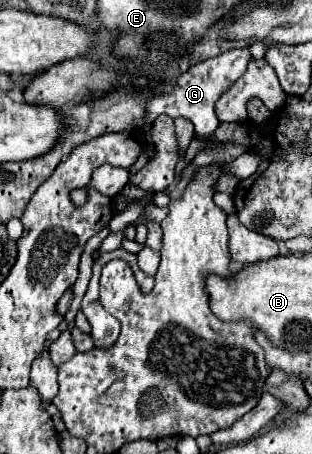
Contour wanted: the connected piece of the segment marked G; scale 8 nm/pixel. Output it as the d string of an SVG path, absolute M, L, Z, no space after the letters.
M230 49L218 57L212 57L212 59L206 59L202 63L196 63L192 65L184 75L180 75L176 81L174 81L174 91L170 95L162 95L162 97L156 97L150 101L150 107L146 107L146 123L152 123L156 115L170 115L172 119L176 117L186 117L194 123L196 127L196 135L212 135L212 131L218 127L218 117L216 117L216 111L214 111L214 105L216 101L220 99L222 93L226 93L240 77L242 73L246 71L246 65L252 61L252 55L246 49Z

